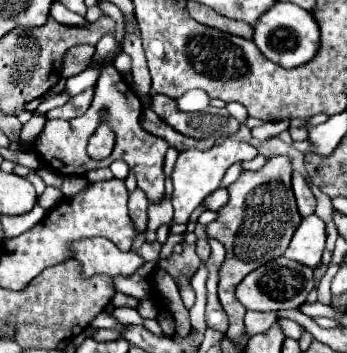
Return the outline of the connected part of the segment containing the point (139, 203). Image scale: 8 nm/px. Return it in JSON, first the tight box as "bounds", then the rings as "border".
{"bounds":[129,189,149,235],"border":[[[135,189],[129,195],[129,217],[133,219],[133,225],[137,227],[137,235],[141,235],[147,229],[147,207],[149,201],[143,195],[141,189]]]}

